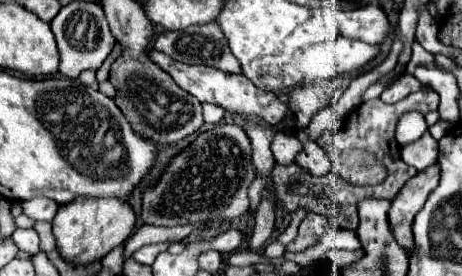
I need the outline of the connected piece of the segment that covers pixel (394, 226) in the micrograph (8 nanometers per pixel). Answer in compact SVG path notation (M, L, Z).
M437 163L429 169L415 175L415 179L409 179L405 187L399 191L399 195L391 201L389 209L389 227L395 235L395 241L407 251L407 257L411 255L413 247L413 235L411 235L411 223L415 215L425 205L429 193L439 185L439 167Z

